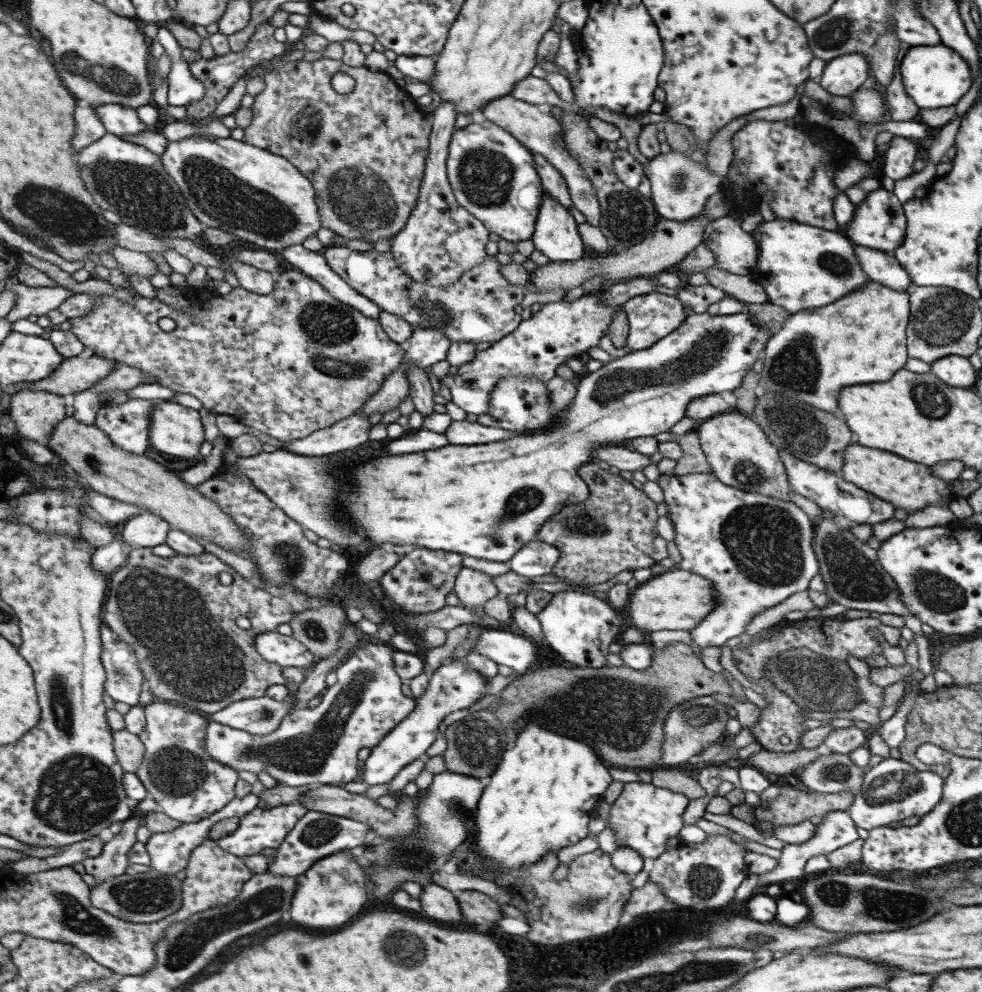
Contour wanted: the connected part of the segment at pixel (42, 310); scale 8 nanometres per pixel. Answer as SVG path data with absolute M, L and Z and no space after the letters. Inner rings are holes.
M15 275L6 278L4 286L12 290L17 297L15 306L5 316L10 324L19 318L33 319L45 315L50 310L56 309L65 298L73 295L70 290L62 286L31 287L23 285Z

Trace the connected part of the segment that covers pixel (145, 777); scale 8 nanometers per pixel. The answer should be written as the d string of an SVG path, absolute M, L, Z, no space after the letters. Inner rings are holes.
M153 700L144 707L144 721L145 728L143 732L139 733L138 739L143 743L144 753L137 767L137 770L134 772L135 776L141 781L141 784L145 787L146 794L148 797L152 798L156 802L157 809L163 812L165 816L173 818L173 820L178 820L182 823L194 823L198 820L207 818L211 816L214 812L221 810L228 802L235 796L233 791L233 785L237 782L237 771L232 768L226 767L223 763L218 763L216 760L213 760L209 755L206 755L206 748L204 747L204 737L205 730L207 729L208 720L205 718L205 714L196 712L195 710L189 710L181 705L175 703L169 703L163 700Z

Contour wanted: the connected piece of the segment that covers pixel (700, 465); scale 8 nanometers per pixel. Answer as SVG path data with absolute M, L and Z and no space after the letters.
M695 431L679 435L676 442L681 447L683 454L673 468L674 475L685 476L685 474L707 474L710 472L709 464L705 461Z

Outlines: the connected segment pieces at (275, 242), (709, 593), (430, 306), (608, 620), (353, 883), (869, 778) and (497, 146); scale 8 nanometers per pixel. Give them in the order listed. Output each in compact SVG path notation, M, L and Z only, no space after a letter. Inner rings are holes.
M190 135L182 140L167 141L160 154L160 161L165 172L179 188L187 208L204 227L218 228L269 252L279 252L287 246L300 245L302 240L313 236L321 227L316 194L309 179L288 160L275 153L231 137Z
M679 568L666 570L664 573L650 577L638 584L629 593L629 601L624 606L627 610L628 624L644 631L654 630L687 630L690 631L716 605L713 597L713 585L697 573Z
M327 247L321 251L326 265L355 292L374 302L381 311L394 314L413 328L439 329L450 342L492 342L509 334L521 321L513 307L521 302L523 290L512 285L499 271L494 256L485 257L464 272L453 284L427 286L411 280L389 252L355 251Z
M555 592L552 600L536 614L545 642L557 656L581 668L605 667L607 646L617 642L624 626L612 606L601 598L583 592Z
M341 849L328 854L310 864L310 867L294 877L296 887L291 897L289 916L293 924L307 930L329 930L345 924L355 916L369 892L365 871L353 861L349 849Z
M882 759L875 767L864 771L863 782L853 795L853 802L846 808L855 827L870 831L887 827L890 822L927 814L942 795L944 778L930 770L916 771L901 759Z
M485 120L482 124L469 124L454 130L448 142L445 168L447 182L457 204L482 222L488 232L514 244L530 238L543 190L530 150L505 129Z

